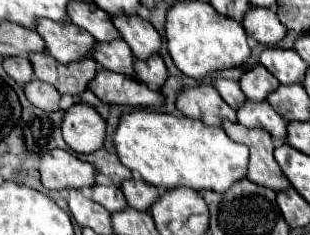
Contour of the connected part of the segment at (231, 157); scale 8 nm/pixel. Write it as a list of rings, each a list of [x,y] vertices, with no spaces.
[[[138,108],[122,116],[114,134],[114,148],[126,168],[138,172],[148,184],[166,190],[186,186],[196,192],[214,190],[222,194],[234,182],[246,178],[246,146],[230,140],[222,128],[202,126],[202,122],[188,116],[178,118],[174,114]]]

